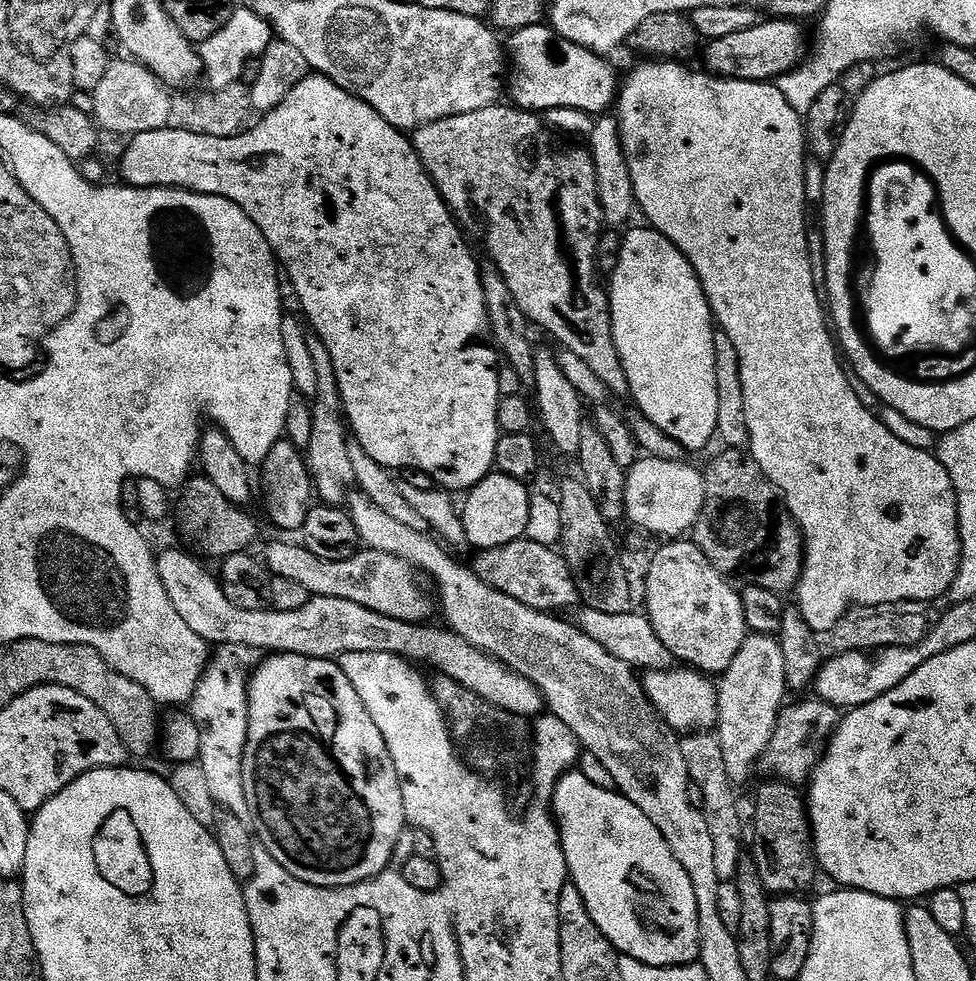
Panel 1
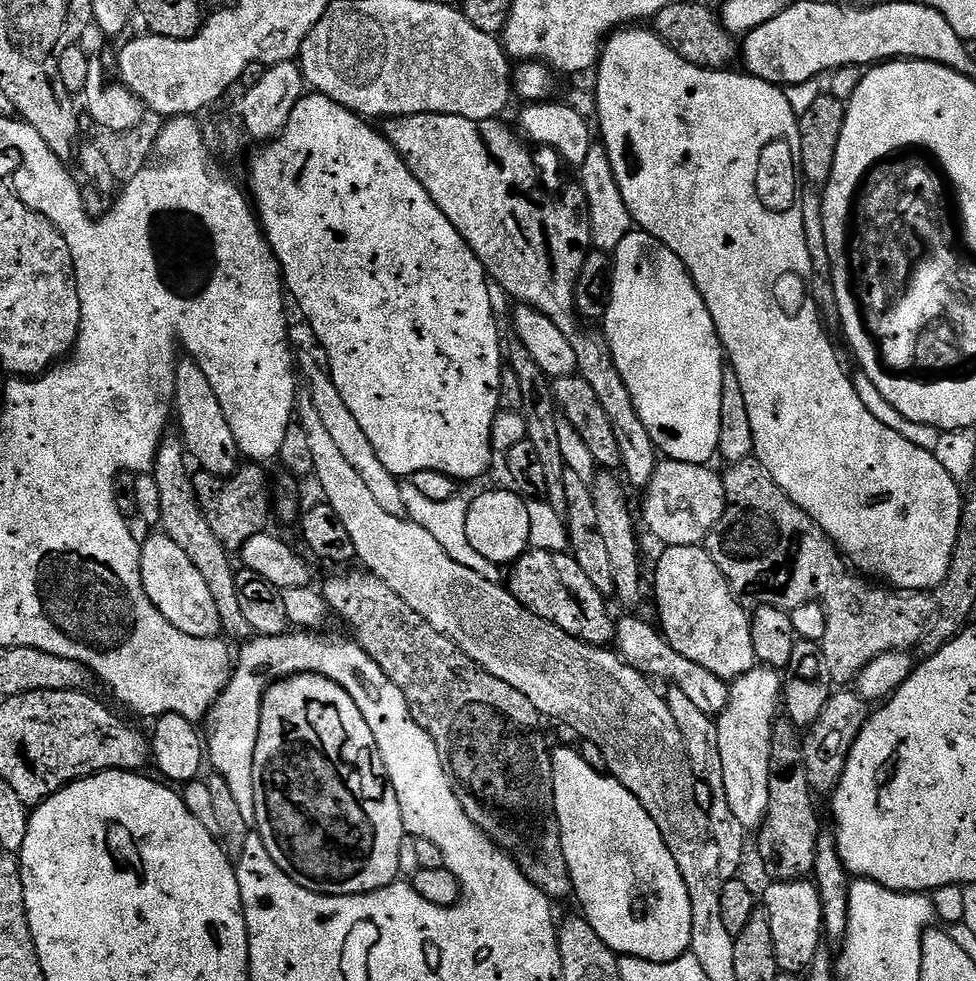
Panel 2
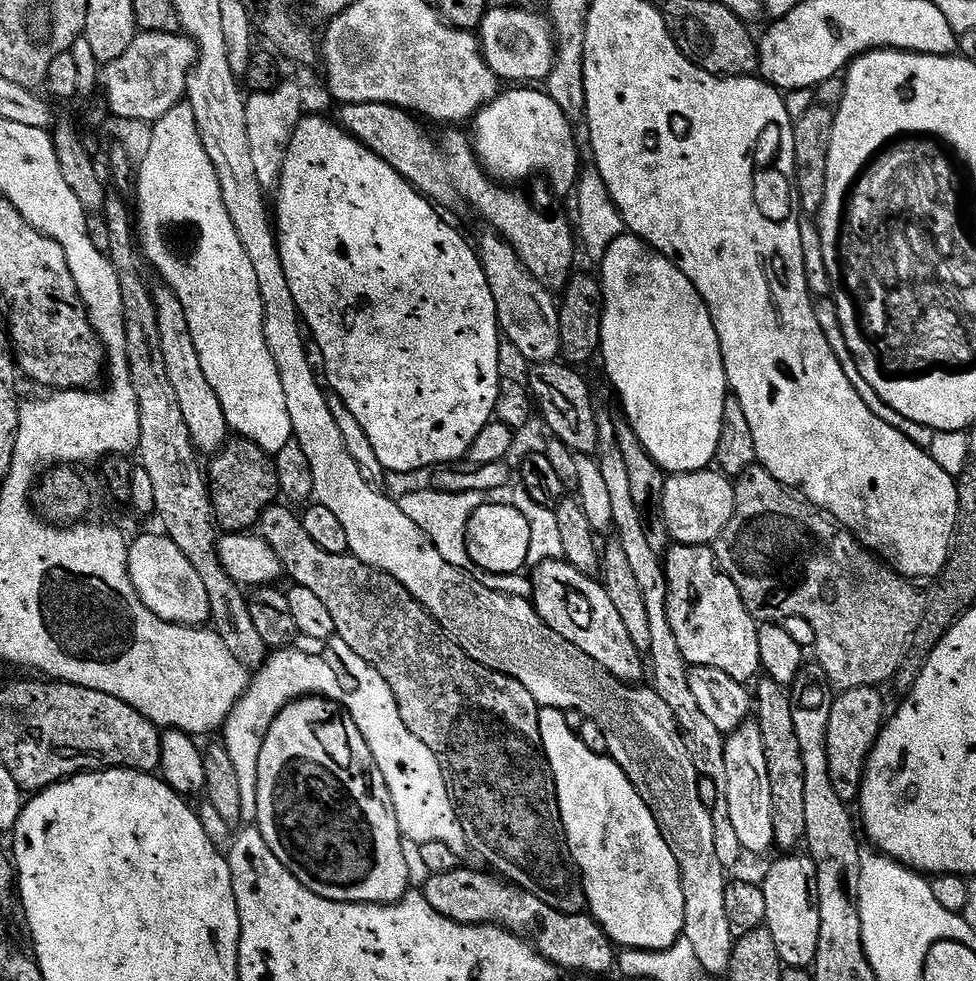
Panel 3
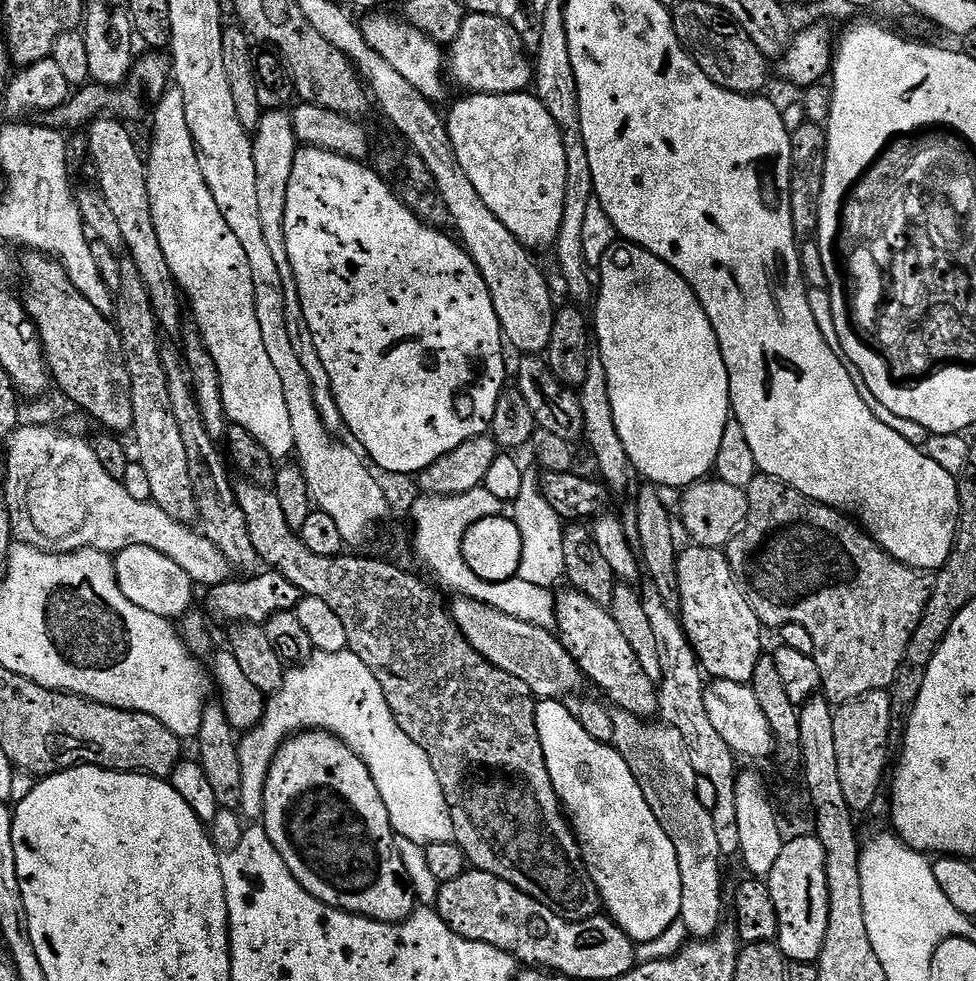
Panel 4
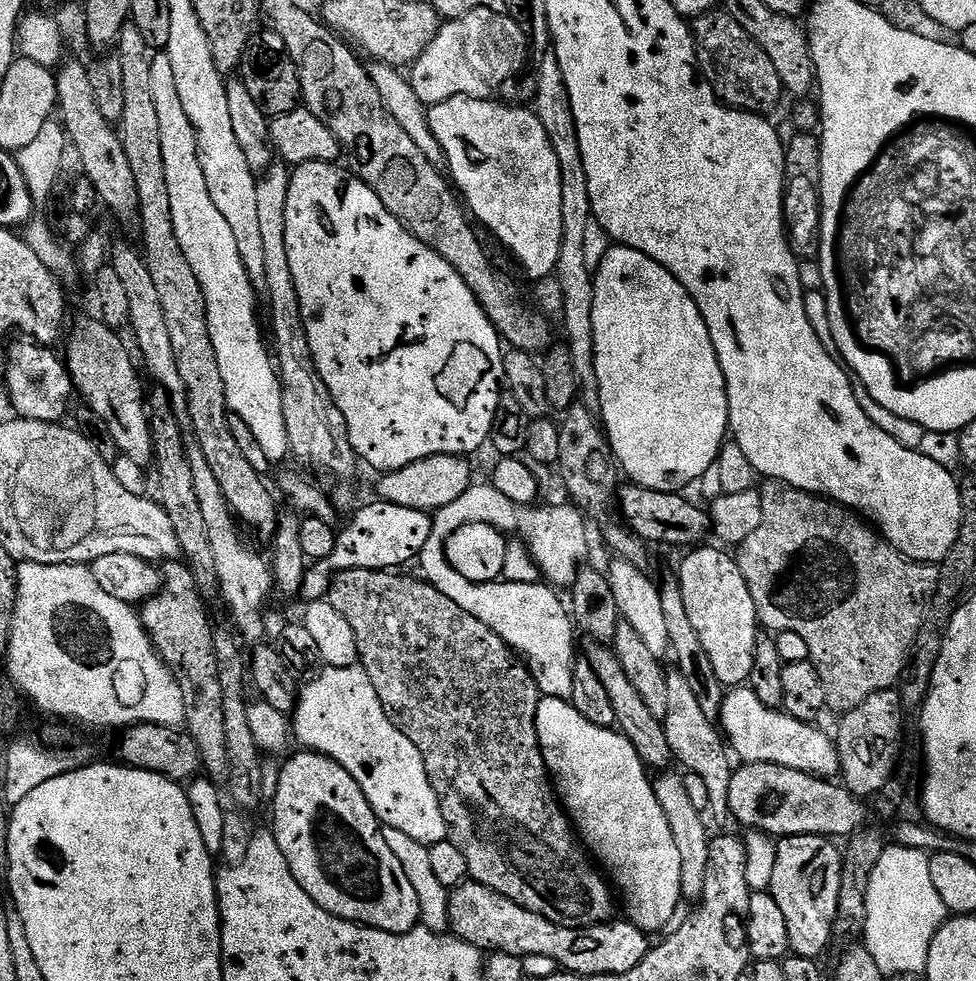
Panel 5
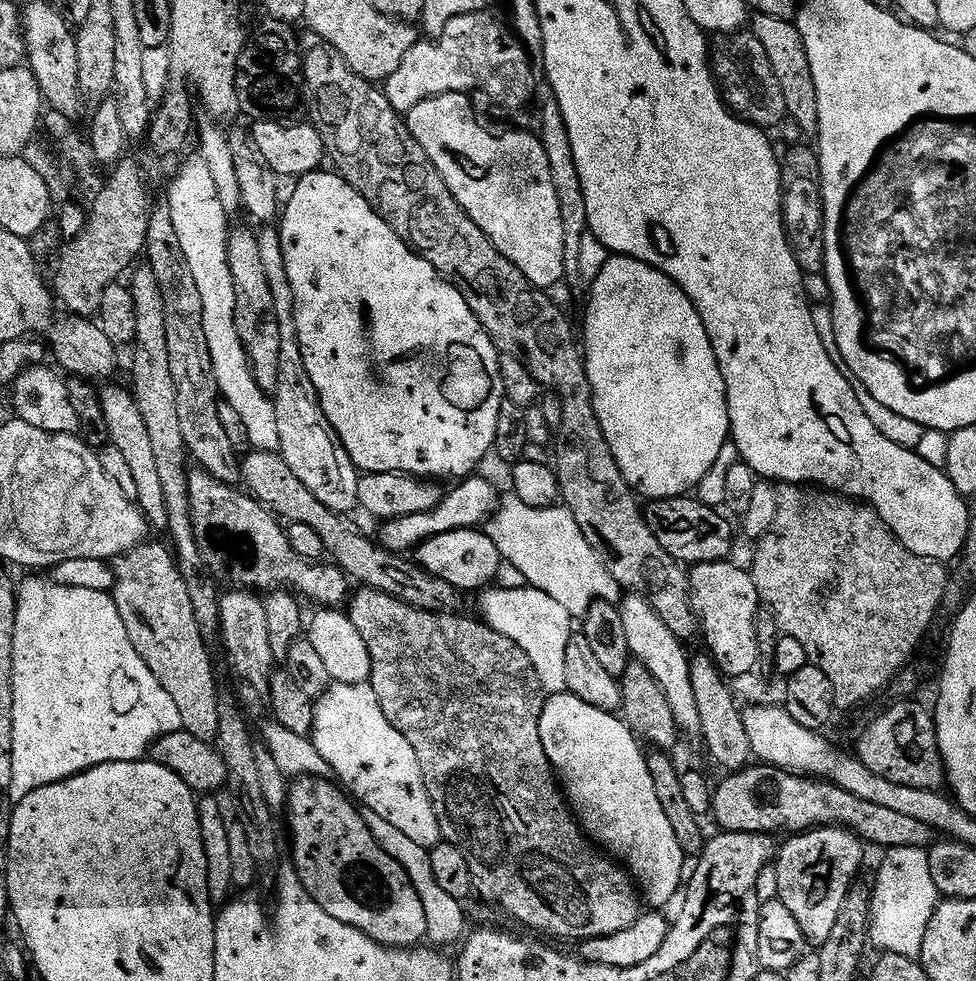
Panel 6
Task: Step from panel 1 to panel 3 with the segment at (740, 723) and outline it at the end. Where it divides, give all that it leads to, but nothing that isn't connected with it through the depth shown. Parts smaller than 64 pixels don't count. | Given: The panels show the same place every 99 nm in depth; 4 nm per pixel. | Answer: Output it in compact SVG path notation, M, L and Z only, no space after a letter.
M759 723L744 724L737 732L727 733L726 802L730 806L730 822L742 842L745 853L773 851L774 798L770 798L770 770L766 770L766 750L762 750L762 730Z

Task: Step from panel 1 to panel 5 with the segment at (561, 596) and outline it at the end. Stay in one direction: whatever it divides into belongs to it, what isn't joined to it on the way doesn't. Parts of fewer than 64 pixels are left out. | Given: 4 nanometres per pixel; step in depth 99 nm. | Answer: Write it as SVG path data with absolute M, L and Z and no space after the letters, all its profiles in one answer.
M592 642L588 645L590 646L586 652L586 658L590 662L590 666L594 666L594 674L598 674L602 686L606 686L606 694L610 694L610 703L614 705L614 714L616 715L616 728L623 732L625 738L635 746L636 753L649 769L671 769L674 757L670 750L670 742L666 742L664 722L654 718L654 714L650 714L645 699L638 694L638 690L634 690L630 678L626 678L626 670L622 670L622 662L618 662L615 651L603 643Z

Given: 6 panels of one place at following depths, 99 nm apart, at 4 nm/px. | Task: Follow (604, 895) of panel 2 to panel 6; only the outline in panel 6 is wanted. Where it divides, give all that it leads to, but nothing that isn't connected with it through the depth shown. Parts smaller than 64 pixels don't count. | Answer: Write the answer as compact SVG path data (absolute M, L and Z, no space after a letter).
M567 690L549 695L545 699L540 733L546 758L552 763L552 770L556 773L564 799L568 801L568 807L572 809L577 824L589 840L627 869L643 903L649 909L664 910L675 896L677 899L681 891L682 881L686 876L686 857L678 846L678 840L674 838L674 830L662 810L662 802L658 802L658 794L654 791L654 778L650 778L648 758L636 733L619 715L598 710L590 706L590 702L582 702L582 698Z

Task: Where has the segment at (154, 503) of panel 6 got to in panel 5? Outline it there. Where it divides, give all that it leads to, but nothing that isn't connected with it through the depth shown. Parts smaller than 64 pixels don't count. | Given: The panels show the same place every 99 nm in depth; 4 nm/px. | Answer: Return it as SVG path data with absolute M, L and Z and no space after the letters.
M82 318L70 332L71 328L66 336L66 367L73 389L78 393L79 399L80 396L84 399L81 401L86 407L94 410L94 414L98 414L98 418L102 418L102 422L110 426L110 434L114 434L114 442L121 453L147 469L154 460L152 425L150 412L146 407L146 392L144 396L140 376L136 373L137 361L128 357L128 348L120 341L121 333L117 329L107 328L100 321Z

